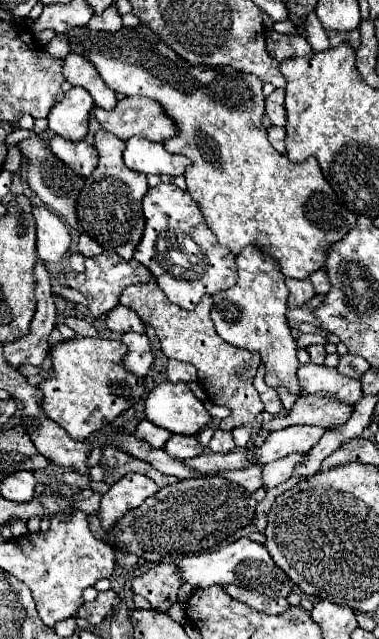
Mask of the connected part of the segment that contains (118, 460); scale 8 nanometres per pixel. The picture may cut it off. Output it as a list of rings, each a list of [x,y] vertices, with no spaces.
[[[105,445],[105,447],[101,449],[101,461],[99,461],[99,463],[101,463],[101,467],[105,469],[105,479],[103,479],[103,483],[107,483],[107,485],[113,485],[115,481],[119,481],[119,479],[121,479],[125,473],[129,473],[129,471],[151,477],[153,481],[157,481],[159,487],[167,487],[167,485],[173,485],[173,483],[179,481],[177,477],[159,473],[153,465],[143,463],[141,459],[131,457],[129,453],[125,453],[125,451],[117,449],[117,447],[111,447],[111,445]]]

